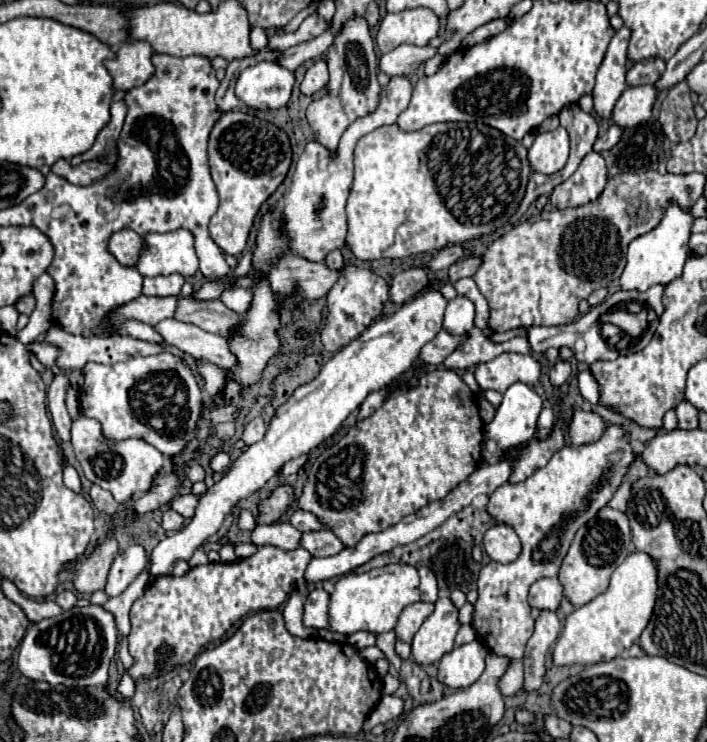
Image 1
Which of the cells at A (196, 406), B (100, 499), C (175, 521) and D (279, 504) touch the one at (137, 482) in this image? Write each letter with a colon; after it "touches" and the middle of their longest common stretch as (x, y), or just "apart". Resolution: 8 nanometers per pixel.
A: touches (123, 439)
B: touches (109, 493)
C: apart
D: apart

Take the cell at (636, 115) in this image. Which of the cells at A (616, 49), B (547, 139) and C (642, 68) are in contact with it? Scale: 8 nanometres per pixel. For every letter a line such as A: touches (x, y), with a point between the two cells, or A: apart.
A: touches (616, 101)
B: apart
C: touches (641, 85)

